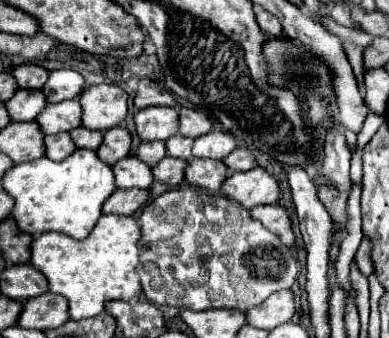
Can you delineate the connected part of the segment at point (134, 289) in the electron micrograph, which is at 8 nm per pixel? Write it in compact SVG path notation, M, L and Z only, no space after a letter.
M102 215L100 221L96 223L94 231L82 241L72 239L64 233L56 233L56 231L42 233L40 237L36 237L32 241L32 259L30 259L30 263L46 275L52 293L64 295L68 299L70 319L78 321L78 319L94 317L100 311L104 311L106 301L112 301L112 299L132 301L132 299L138 299L142 295L140 279L138 279L138 273L136 273L136 265L140 263L138 241L140 241L140 227L138 227L134 217L130 217L130 215Z

